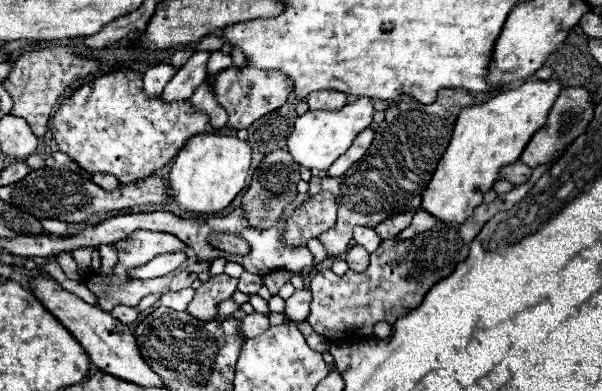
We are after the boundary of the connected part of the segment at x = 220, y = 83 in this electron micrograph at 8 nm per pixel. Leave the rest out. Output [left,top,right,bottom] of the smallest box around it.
[212,63,292,131]

